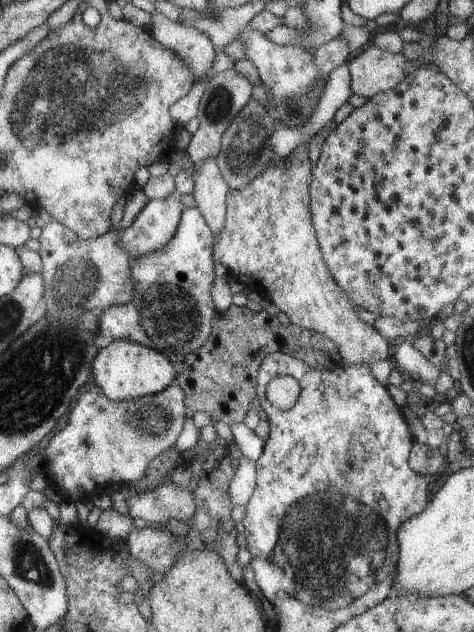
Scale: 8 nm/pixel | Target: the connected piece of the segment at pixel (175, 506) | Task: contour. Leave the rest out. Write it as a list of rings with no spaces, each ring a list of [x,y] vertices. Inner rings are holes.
[[[173,481],[130,497],[126,503],[133,519],[142,518],[148,524],[161,526],[165,526],[174,518],[190,524],[196,510],[194,495],[189,488],[182,488]]]

